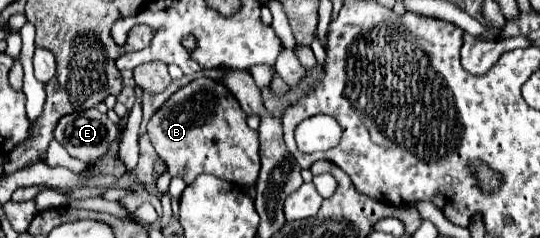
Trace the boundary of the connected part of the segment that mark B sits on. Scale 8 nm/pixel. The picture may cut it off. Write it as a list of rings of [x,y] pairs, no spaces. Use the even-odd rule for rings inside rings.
[[[198,77],[186,87],[178,89],[148,121],[148,137],[166,163],[166,171],[172,177],[180,177],[186,183],[192,183],[198,175],[210,173],[234,185],[254,185],[258,171],[260,171],[260,157],[258,157],[258,131],[252,131],[246,125],[246,113],[242,111],[240,103],[222,87],[218,81],[208,77]]]

